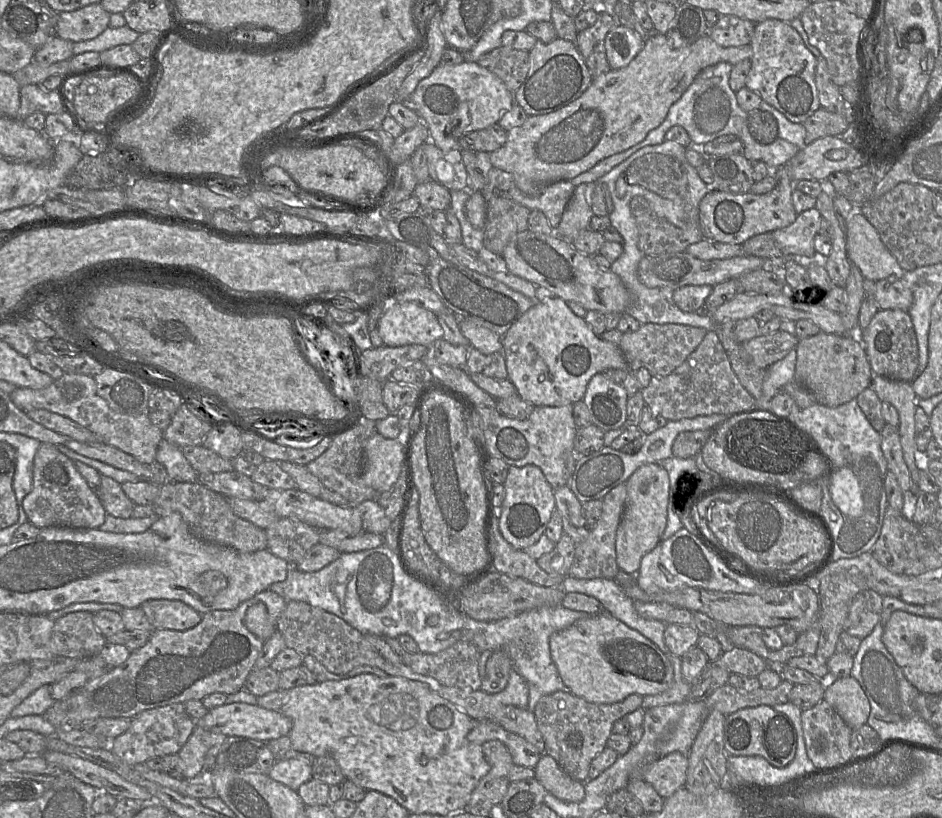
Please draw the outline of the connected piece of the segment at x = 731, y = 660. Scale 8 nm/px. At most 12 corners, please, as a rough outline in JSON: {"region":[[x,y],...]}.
{"region":[[739,647],[707,664],[731,674],[757,677],[770,667],[763,658]]}

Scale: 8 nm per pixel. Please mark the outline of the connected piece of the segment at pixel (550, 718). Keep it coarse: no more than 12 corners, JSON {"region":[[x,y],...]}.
{"region":[[571,692],[542,696],[534,715],[553,757],[588,779],[613,724],[643,696],[613,704]]}

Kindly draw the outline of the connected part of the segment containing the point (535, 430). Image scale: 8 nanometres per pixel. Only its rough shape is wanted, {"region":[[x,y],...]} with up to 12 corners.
{"region":[[471,402],[491,456],[568,485],[573,404],[525,420]]}

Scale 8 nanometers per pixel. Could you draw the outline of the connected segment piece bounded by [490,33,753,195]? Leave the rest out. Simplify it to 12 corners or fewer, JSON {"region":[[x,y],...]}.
{"region":[[708,34],[649,36],[569,105],[490,153],[523,193],[643,141],[705,68],[751,60]]}

